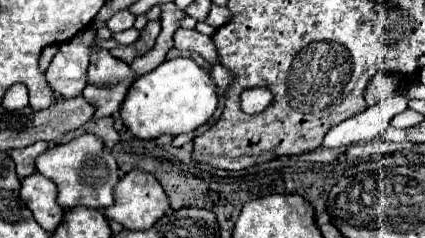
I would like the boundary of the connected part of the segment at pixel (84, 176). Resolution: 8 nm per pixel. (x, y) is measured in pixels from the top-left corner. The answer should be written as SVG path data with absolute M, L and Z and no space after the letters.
M82 134L68 144L48 148L42 156L38 156L36 170L58 186L58 204L64 210L72 210L76 206L104 210L114 204L114 186L120 180L118 166L112 154L100 140L96 140L94 134Z

